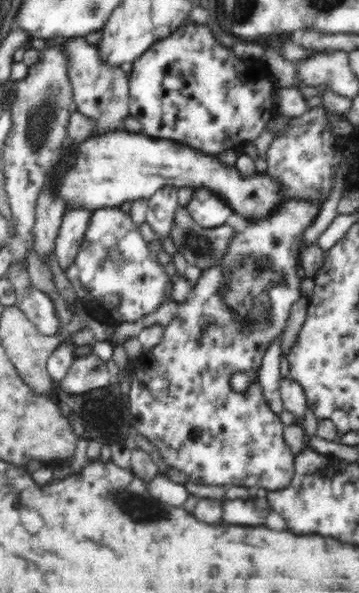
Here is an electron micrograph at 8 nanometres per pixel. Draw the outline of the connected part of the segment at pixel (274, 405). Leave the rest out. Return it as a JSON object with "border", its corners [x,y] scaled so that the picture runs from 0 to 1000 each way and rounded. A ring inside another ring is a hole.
{"border":[[[783,567],[763,570],[763,578],[741,590],[730,614],[713,631],[716,641],[730,649],[733,666],[752,690],[780,702],[791,691],[788,675],[780,664],[780,605],[783,605]]]}

